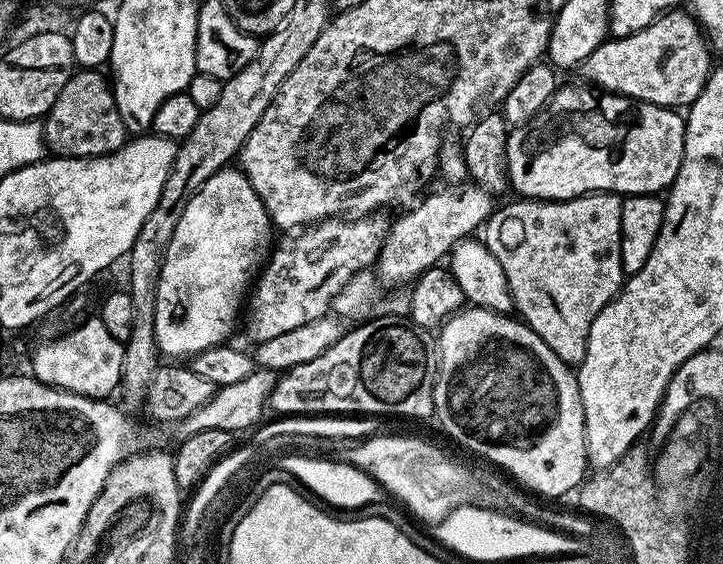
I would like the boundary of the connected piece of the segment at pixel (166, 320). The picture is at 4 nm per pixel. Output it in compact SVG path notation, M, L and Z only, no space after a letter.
M229 166L215 172L206 183L198 189L194 194L194 198L190 198L186 210L182 213L182 218L178 222L178 226L174 230L174 238L170 238L170 246L166 250L166 258L162 266L162 274L158 278L158 302L156 303L156 313L154 314L154 330L156 331L156 345L160 348L161 353L167 356L185 356L191 358L197 356L199 352L204 352L208 348L213 348L219 344L225 343L237 331L236 319L241 319L242 309L246 304L246 297L249 295L250 289L253 287L254 281L260 275L273 247L272 232L274 233L274 225L268 219L268 211L262 202L262 198L258 198L258 194L254 190L254 186L250 186L250 182L240 171L239 167Z

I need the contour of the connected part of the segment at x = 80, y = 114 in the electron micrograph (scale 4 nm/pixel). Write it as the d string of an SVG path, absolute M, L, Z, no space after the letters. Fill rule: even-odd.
M94 68L76 70L66 86L62 86L62 94L58 94L54 106L42 120L44 142L52 156L108 156L117 152L129 139L130 133L122 122L122 114L118 114L113 85L104 74Z

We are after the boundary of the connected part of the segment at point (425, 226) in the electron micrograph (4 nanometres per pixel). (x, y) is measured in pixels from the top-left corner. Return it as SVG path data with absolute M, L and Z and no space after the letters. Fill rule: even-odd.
M466 182L459 187L442 188L442 191L426 197L418 206L389 225L388 233L380 245L379 258L375 262L374 272L377 272L384 283L391 283L394 286L404 283L407 285L415 281L417 276L420 276L426 269L435 267L451 251L457 241L473 235L475 229L477 231L483 227L485 221L495 211L496 202L493 200L495 199L491 193L482 190L474 182Z

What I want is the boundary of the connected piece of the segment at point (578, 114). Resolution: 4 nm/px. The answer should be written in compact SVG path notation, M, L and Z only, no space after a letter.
M580 84L557 87L548 105L537 116L509 131L504 147L504 169L508 172L510 188L521 197L534 200L573 200L575 196L587 196L589 192L646 196L671 188L682 166L685 117L675 108L644 104L617 92Z

